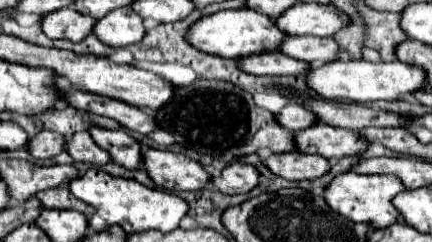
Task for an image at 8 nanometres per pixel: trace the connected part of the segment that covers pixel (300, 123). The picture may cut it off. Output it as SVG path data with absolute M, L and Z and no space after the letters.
M287 103L277 113L277 121L289 131L301 131L301 129L307 129L307 127L319 123L315 113L303 105L299 105L299 103Z

